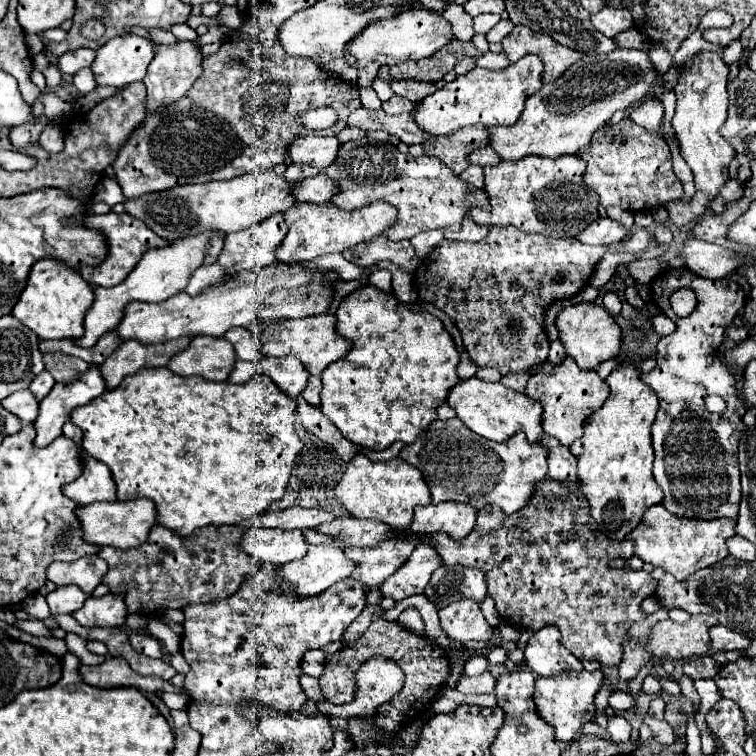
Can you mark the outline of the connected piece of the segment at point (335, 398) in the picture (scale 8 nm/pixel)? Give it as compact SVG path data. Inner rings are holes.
M365 285L343 297L335 317L337 333L353 341L353 349L331 363L321 375L323 415L333 421L345 439L371 451L383 451L395 441L413 443L413 439L417 439L419 433L437 419L437 407L445 403L449 389L453 389L459 381L459 353L451 335L435 315L427 311L413 311L401 305L393 293L385 293L373 285Z

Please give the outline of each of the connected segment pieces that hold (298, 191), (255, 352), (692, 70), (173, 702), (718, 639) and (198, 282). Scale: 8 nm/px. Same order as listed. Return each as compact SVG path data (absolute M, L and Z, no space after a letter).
M319 173L317 177L311 179L303 179L301 183L295 185L293 189L293 197L297 201L311 201L311 203L325 203L329 201L333 195L337 195L339 187L337 183L327 177L325 173Z
M234 327L231 331L225 333L227 341L235 347L235 353L237 353L237 359L244 361L259 361L263 355L261 355L261 342L258 337L251 334L242 327Z
M719 53L691 57L685 63L685 69L675 85L677 109L673 117L675 139L679 143L679 153L687 161L695 179L695 195L689 203L665 205L669 213L669 221L683 227L689 223L697 223L701 215L709 211L709 203L719 195L719 189L729 181L729 163L735 157L733 147L719 135L719 127L727 119L727 75L729 67L723 63Z
M165 693L163 695L163 703L169 707L169 711L173 711L173 709L185 709L187 707L187 695Z
M715 625L709 631L711 635L711 649L715 651L745 651L749 647L749 637L735 633L723 625Z
M213 263L213 265L201 265L201 267L191 275L191 279L189 279L185 291L187 291L189 295L197 295L197 293L201 293L203 289L207 289L207 287L211 287L211 285L215 285L215 283L221 283L225 277L227 277L227 273L225 273L223 267L219 267L217 263Z

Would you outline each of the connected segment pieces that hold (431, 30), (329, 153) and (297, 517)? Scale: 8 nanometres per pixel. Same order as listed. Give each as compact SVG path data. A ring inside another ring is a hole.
M407 9L405 13L399 13L393 19L383 19L377 23L371 23L365 27L361 35L351 39L345 49L351 51L357 61L359 61L359 87L371 87L373 79L377 77L377 71L381 65L393 65L401 61L419 61L425 57L431 57L439 49L443 49L449 41L453 39L451 23L443 19L439 11L429 11L429 9Z
M303 135L289 147L287 161L289 163L307 163L307 165L325 169L335 161L339 145L341 145L341 141L337 137Z
M283 509L283 511L265 511L261 515L263 527L277 527L277 529L309 529L319 527L325 521L331 521L333 515L321 509Z

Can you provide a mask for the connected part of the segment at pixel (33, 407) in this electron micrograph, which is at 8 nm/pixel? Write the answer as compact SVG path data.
M21 389L13 395L9 395L7 399L1 401L1 405L17 415L21 419L21 423L33 423L37 419L37 411L39 411L39 401L35 399L35 395L29 391L29 389Z

